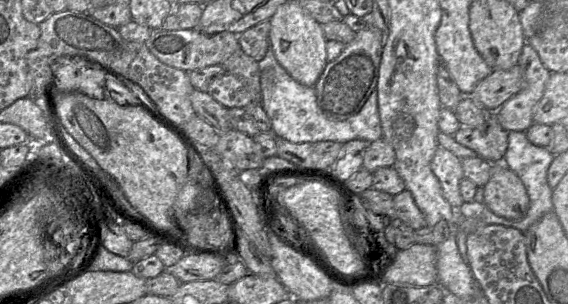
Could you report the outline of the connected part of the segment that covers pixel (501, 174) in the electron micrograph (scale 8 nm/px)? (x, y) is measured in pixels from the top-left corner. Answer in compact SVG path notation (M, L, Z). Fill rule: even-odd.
M493 163L491 177L483 187L484 204L497 216L511 221L523 219L530 200L522 180L504 163Z

